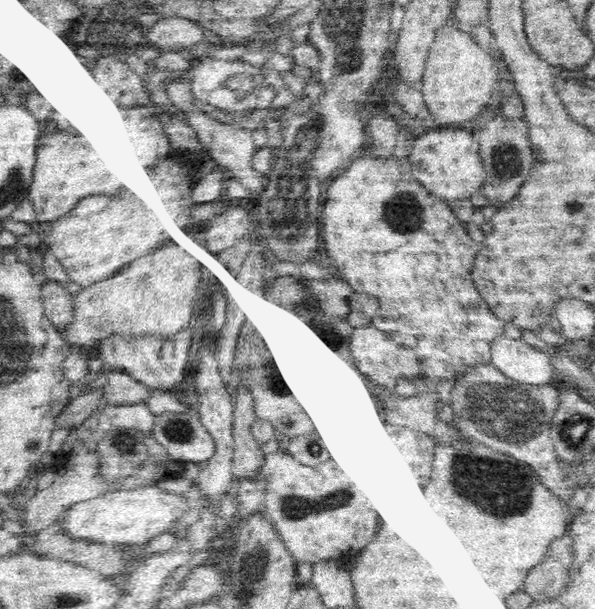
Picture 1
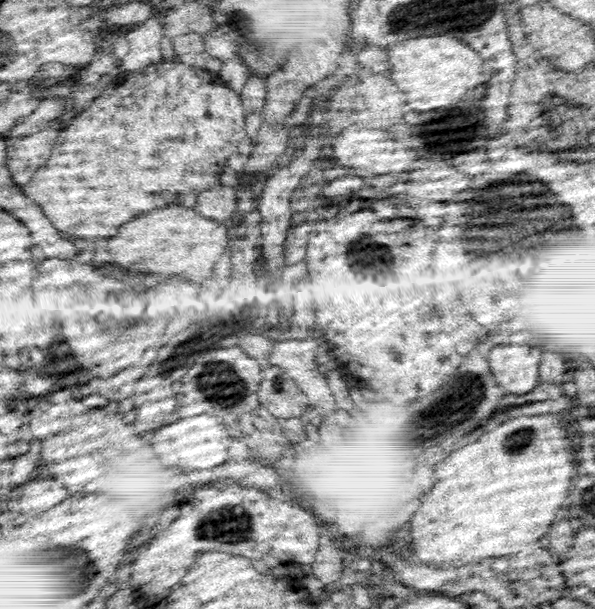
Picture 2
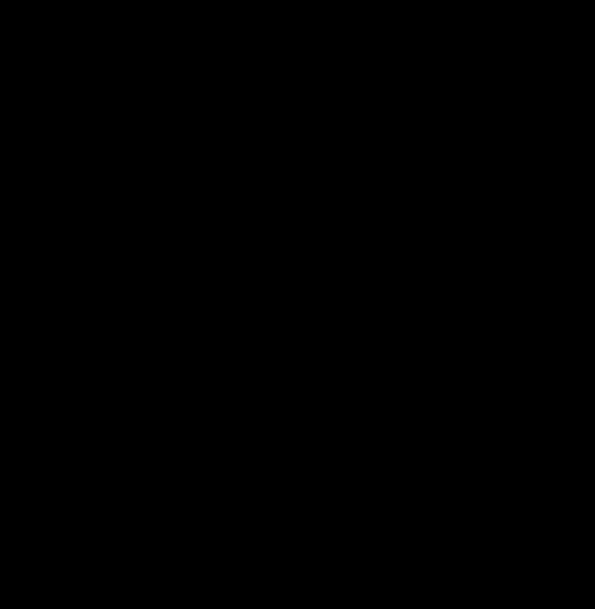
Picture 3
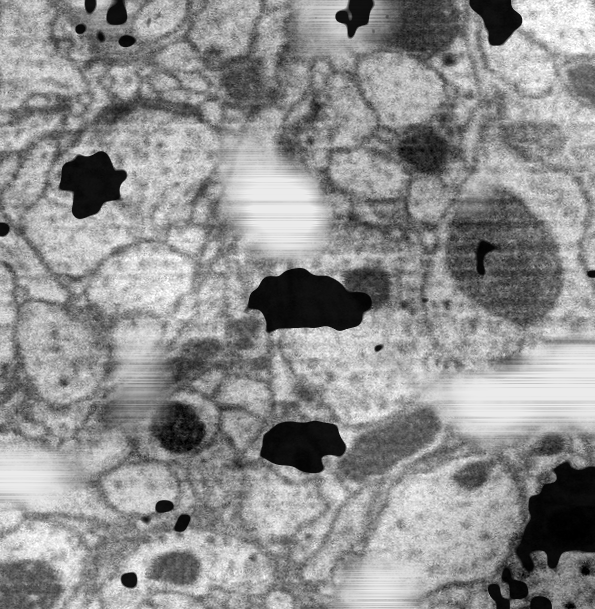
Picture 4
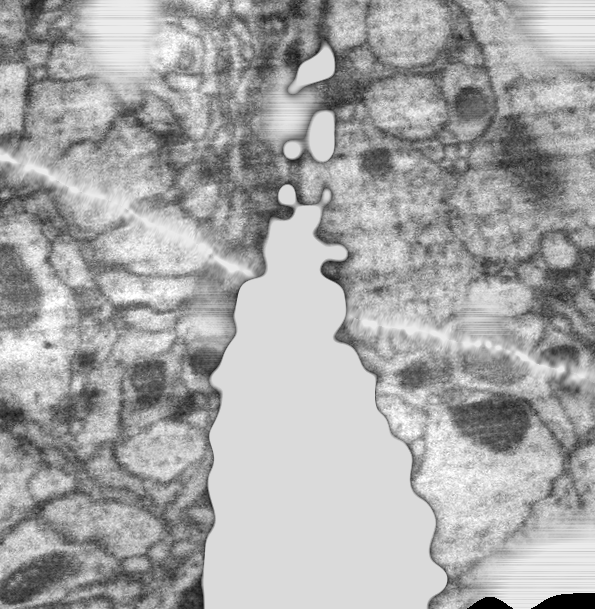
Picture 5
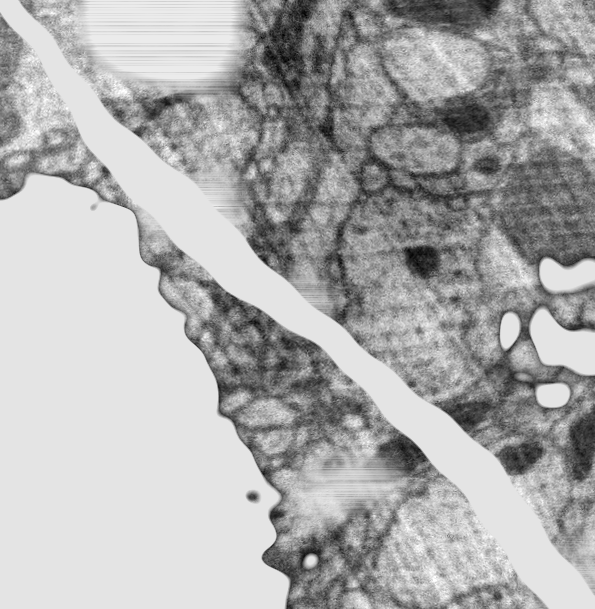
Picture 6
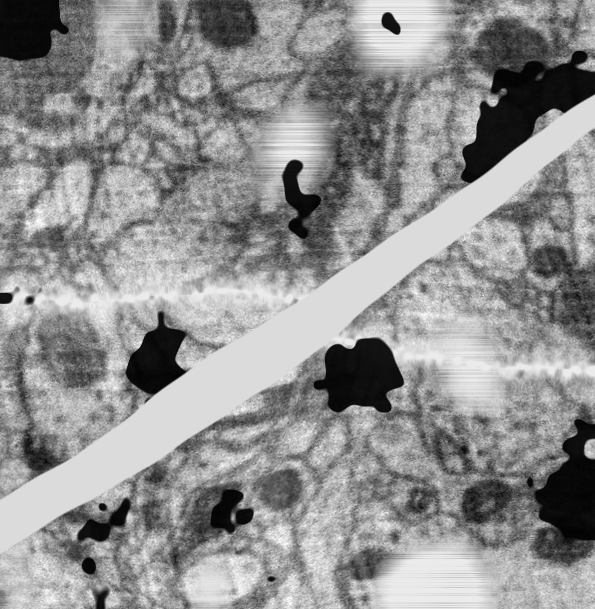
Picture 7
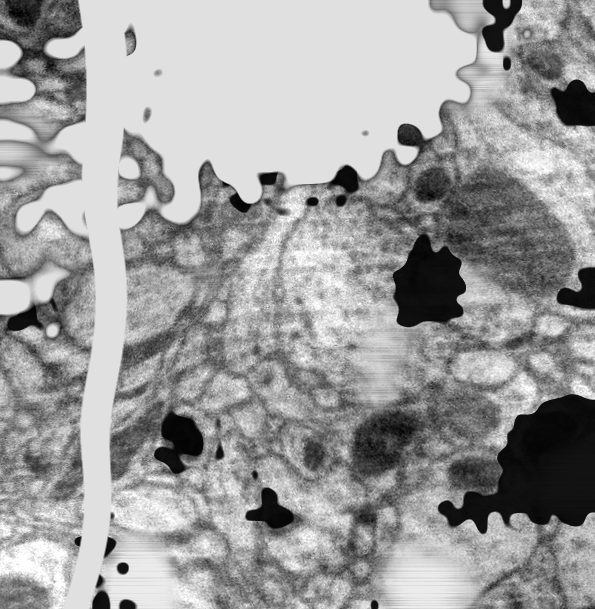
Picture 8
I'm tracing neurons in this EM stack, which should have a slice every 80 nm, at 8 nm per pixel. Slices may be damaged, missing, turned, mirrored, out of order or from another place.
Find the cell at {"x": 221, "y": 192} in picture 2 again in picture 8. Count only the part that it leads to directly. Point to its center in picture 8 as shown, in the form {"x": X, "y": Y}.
{"x": 188, "y": 253}

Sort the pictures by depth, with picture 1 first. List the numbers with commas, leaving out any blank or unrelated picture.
1, 5, 7, 8, 6, 4, 2

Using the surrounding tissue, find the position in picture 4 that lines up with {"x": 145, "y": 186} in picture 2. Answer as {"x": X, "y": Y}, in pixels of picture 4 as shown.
{"x": 127, "y": 221}

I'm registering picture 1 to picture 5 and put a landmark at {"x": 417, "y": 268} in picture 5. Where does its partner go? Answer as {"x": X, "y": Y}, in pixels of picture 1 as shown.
{"x": 444, "y": 320}

